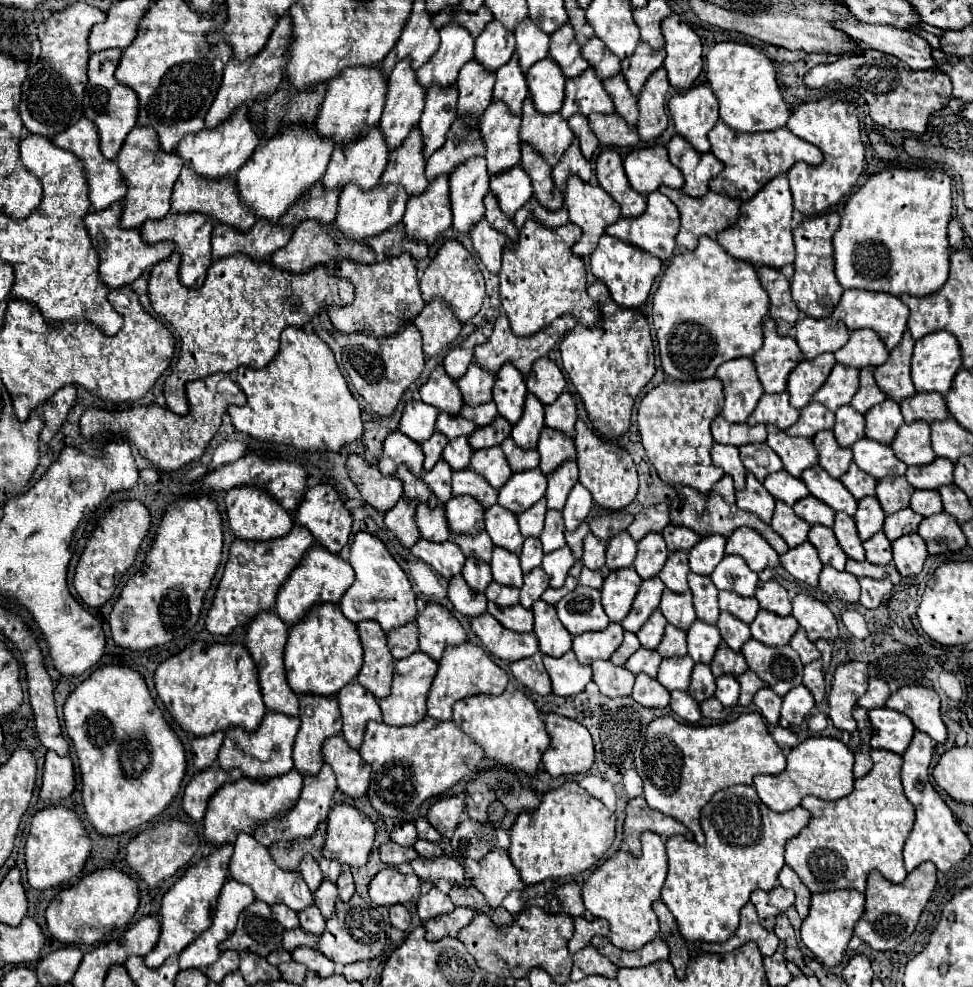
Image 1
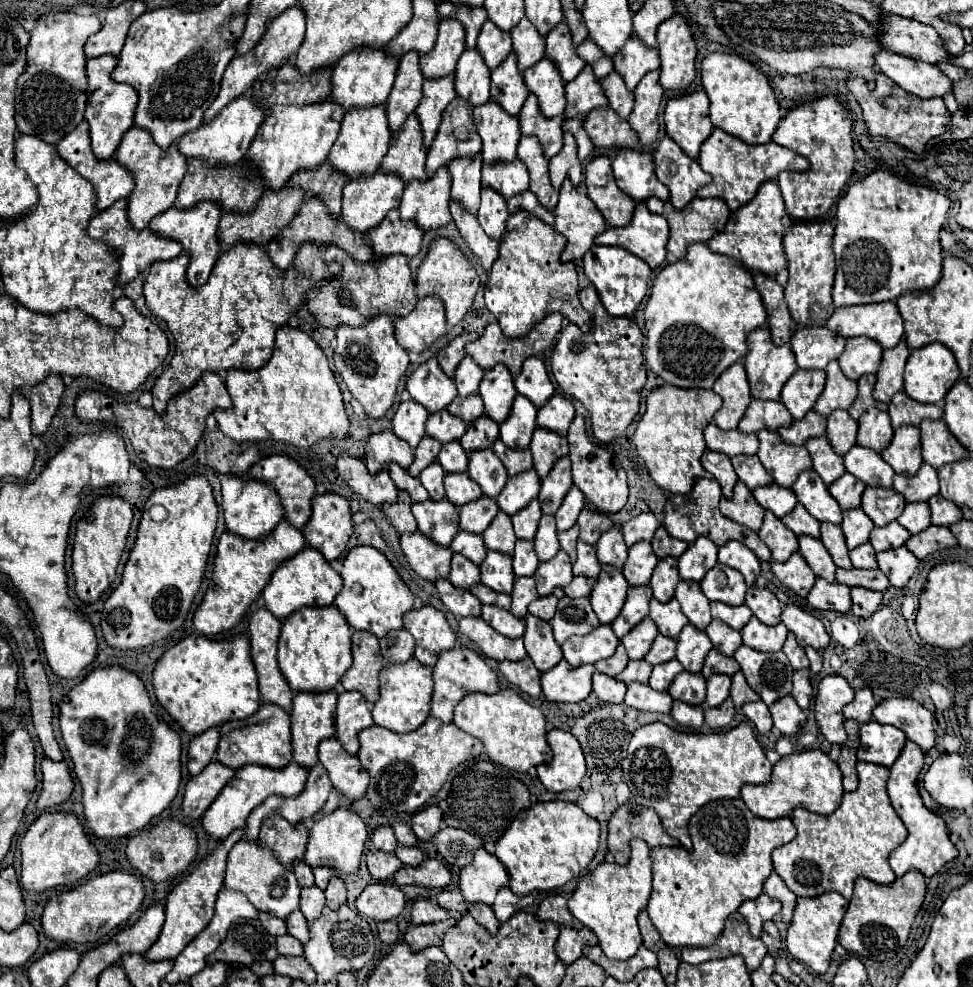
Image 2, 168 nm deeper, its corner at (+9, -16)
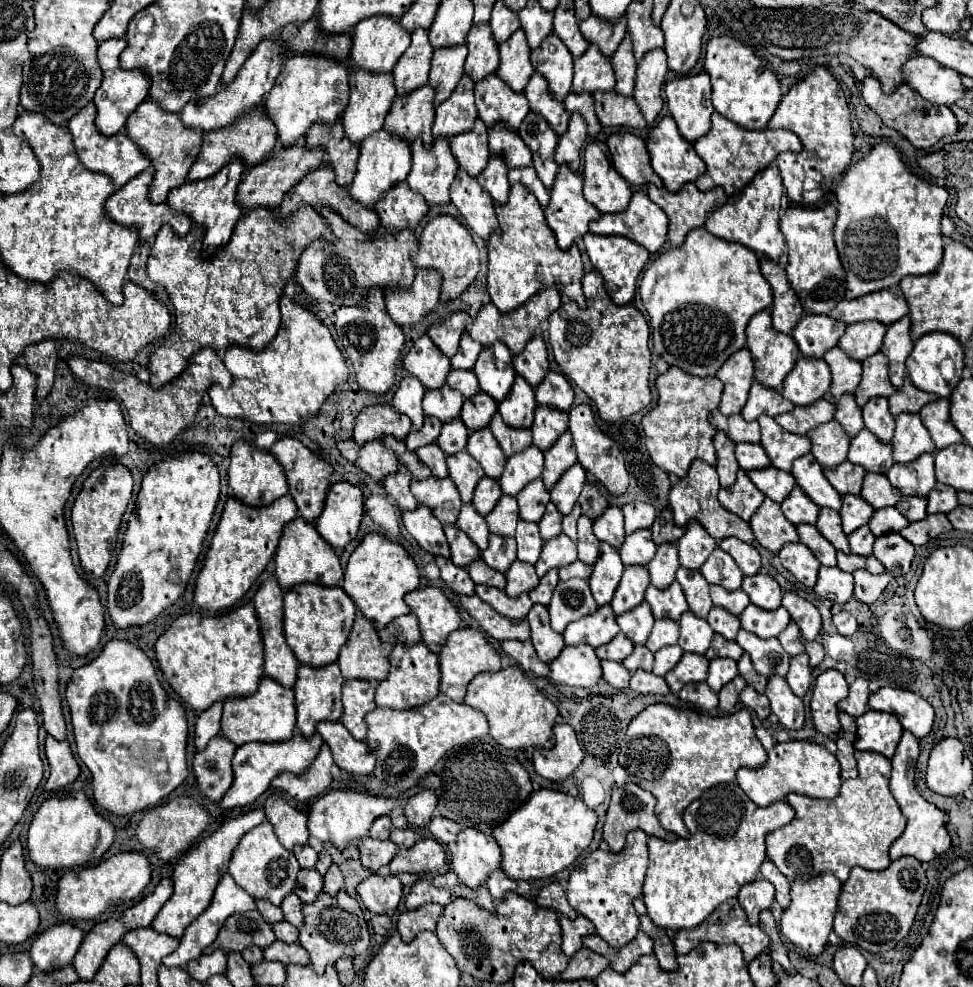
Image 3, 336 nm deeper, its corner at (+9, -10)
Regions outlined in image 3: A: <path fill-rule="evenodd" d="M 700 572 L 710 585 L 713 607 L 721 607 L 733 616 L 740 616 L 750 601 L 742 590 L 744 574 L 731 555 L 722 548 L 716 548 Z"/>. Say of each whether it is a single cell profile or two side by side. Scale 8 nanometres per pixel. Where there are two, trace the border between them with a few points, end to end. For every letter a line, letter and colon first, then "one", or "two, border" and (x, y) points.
A: two, border (710, 585), (720, 585), (728, 590), (741, 589)

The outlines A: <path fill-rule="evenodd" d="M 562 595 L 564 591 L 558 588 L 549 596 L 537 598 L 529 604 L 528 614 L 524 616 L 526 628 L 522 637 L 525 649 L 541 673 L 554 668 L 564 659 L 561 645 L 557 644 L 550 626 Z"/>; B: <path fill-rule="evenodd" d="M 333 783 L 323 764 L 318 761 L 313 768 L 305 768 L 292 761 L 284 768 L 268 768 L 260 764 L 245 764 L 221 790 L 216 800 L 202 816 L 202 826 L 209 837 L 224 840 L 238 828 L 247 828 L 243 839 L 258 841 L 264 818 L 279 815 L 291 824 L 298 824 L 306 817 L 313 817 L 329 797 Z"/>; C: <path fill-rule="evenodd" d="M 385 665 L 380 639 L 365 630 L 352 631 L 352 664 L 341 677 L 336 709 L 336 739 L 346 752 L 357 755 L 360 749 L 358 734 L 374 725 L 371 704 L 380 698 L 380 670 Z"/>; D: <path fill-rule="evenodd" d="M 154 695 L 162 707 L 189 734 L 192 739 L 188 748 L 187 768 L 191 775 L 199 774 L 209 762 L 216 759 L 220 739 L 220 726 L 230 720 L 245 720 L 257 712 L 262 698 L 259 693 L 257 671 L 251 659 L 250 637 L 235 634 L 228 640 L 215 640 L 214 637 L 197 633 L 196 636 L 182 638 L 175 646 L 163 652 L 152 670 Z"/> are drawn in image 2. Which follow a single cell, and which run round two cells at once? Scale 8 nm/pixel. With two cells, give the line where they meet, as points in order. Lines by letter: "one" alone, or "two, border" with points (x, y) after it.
A: two, border (528, 613), (530, 612), (549, 622)
B: two, border (310, 769), (301, 791), (289, 796), (272, 793), (248, 814), (245, 820), (246, 826)
C: two, border (341, 691), (356, 689), (370, 704)
D: two, border (219, 727), (209, 727), (201, 733), (191, 736)

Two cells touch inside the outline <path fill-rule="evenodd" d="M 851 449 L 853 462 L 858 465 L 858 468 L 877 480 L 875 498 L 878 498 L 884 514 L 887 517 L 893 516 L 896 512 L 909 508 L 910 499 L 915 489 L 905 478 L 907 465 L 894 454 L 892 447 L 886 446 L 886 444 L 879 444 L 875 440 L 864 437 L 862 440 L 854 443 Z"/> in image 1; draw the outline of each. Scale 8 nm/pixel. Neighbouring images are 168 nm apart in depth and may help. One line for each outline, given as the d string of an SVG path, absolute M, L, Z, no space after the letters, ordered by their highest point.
M864 437L854 443L851 449L853 462L877 481L905 476L907 465L894 454L891 446Z
M905 476L888 477L877 481L875 498L878 498L882 511L888 517L909 508L914 492L914 487Z

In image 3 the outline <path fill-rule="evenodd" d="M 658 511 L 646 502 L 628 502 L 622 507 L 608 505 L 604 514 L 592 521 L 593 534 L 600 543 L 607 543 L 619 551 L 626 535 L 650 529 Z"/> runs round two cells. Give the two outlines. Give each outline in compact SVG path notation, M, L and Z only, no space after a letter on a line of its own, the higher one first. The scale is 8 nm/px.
M628 502L621 507L624 514L624 528L626 535L637 530L650 529L658 511L646 502Z
M608 505L604 514L592 521L592 529L600 543L607 543L619 551L626 537L621 507Z

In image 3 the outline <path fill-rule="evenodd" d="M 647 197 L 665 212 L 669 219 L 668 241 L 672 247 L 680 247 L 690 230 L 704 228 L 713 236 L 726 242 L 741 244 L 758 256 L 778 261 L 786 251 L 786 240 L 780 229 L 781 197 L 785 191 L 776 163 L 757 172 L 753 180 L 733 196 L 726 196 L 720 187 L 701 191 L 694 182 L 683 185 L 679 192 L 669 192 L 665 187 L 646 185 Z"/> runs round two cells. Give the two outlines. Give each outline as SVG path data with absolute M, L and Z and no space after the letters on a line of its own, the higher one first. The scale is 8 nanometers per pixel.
M773 163L765 170L757 172L743 190L729 196L727 202L707 218L704 227L720 240L741 244L758 256L778 261L786 251L786 240L779 225L781 197L784 193L779 167Z
M688 182L683 185L679 192L669 192L665 187L657 187L653 184L646 185L647 197L665 212L669 219L668 241L667 244L672 247L680 247L689 234L690 230L704 228L707 218L713 214L714 210L719 210L728 196L720 187L713 188L709 191L701 191L694 182Z

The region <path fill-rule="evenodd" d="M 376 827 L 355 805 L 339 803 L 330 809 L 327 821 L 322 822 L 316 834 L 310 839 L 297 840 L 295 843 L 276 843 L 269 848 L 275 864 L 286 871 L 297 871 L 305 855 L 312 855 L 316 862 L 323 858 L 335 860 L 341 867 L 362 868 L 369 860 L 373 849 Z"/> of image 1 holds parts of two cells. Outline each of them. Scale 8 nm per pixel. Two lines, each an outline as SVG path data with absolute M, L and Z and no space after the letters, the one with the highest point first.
M339 803L333 805L327 818L327 831L323 858L335 860L341 867L349 869L362 868L369 860L373 849L376 827L368 816L365 816L355 805Z
M324 821L310 839L297 840L295 843L276 843L270 846L272 859L278 867L286 871L297 871L305 855L312 855L316 862L320 862L323 857L326 831L327 821Z

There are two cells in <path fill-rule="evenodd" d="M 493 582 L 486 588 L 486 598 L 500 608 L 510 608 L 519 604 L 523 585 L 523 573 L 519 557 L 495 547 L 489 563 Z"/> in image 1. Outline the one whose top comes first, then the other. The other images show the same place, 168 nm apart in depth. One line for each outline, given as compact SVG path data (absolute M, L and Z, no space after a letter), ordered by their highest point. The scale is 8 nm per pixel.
M495 547L489 566L494 583L522 589L523 573L519 557L515 556L513 552Z
M492 582L489 588L486 588L486 598L491 603L495 603L500 608L510 608L519 604L521 589L511 586L502 586Z

